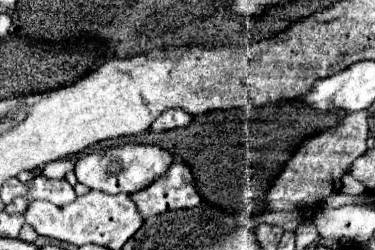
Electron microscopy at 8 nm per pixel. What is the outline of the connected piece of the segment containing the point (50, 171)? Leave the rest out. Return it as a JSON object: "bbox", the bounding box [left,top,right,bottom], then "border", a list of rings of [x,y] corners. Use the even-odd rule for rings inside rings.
{"bbox":[44,160,74,178],"border":[[[54,160],[44,166],[44,172],[48,178],[64,178],[70,170],[74,170],[74,164],[70,160]]]}

